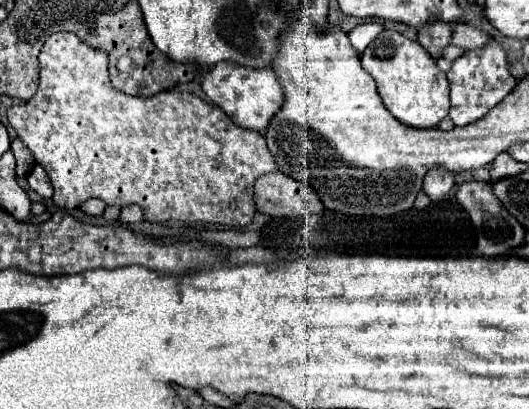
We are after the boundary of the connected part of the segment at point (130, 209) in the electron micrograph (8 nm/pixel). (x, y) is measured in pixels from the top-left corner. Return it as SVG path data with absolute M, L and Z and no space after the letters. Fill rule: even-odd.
M125 206L123 210L121 210L121 222L141 222L145 218L145 212L143 212L143 208L141 206Z

